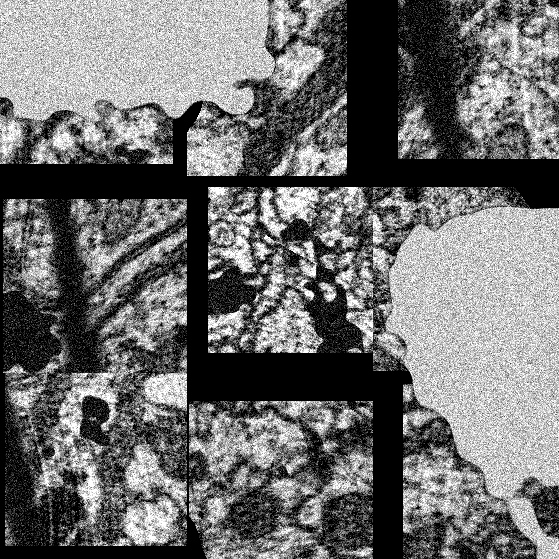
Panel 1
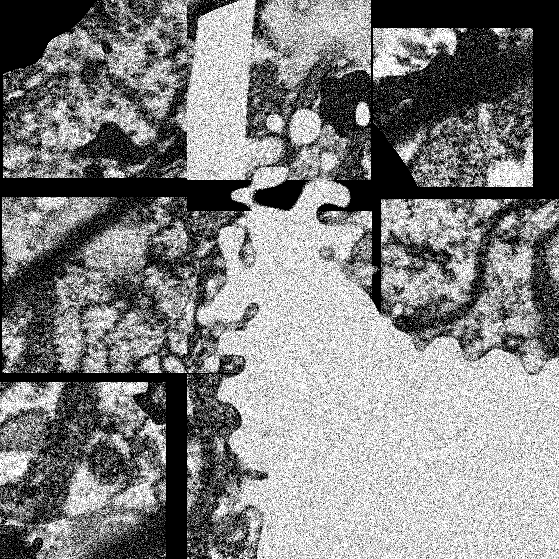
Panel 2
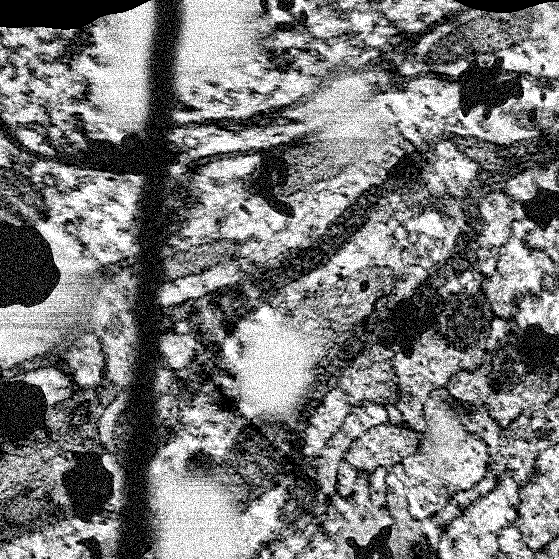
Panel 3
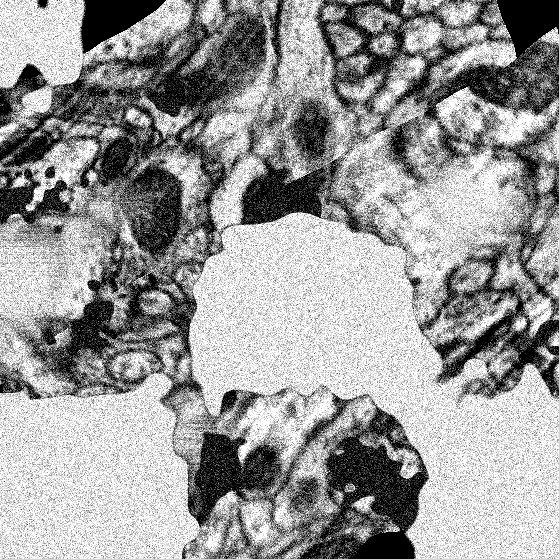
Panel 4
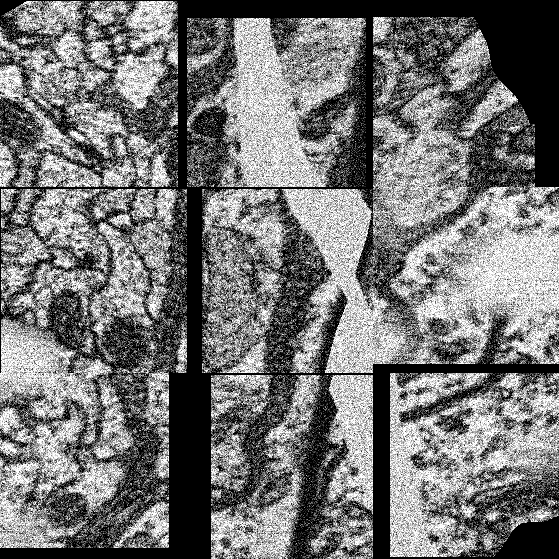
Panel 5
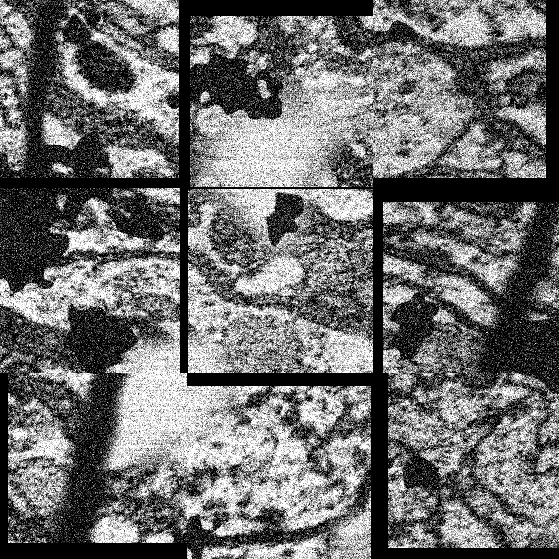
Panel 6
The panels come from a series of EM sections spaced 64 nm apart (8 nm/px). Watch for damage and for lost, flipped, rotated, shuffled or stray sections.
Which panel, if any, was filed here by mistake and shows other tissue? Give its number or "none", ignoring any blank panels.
4

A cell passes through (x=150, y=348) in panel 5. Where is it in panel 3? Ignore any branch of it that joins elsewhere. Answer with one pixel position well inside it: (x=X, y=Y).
(x=454, y=325)

